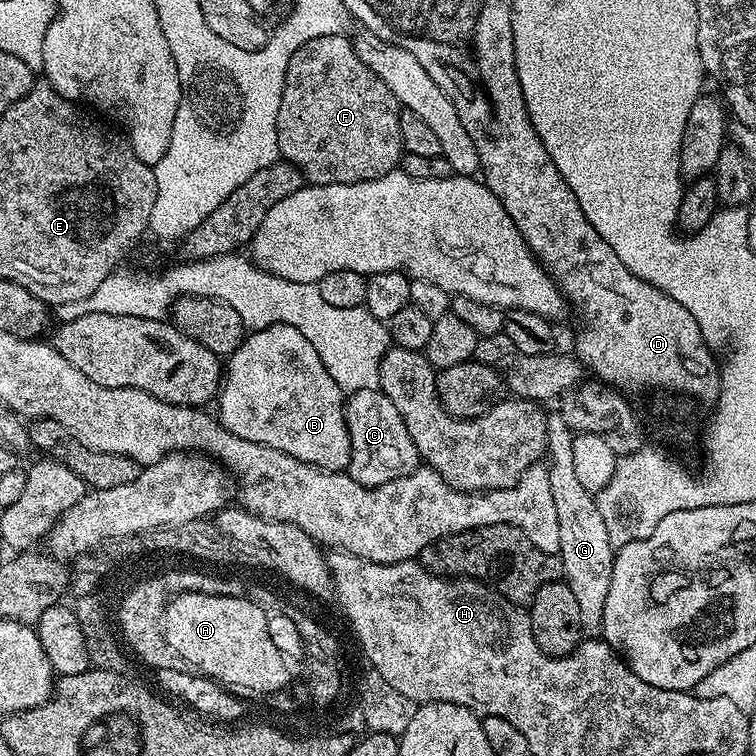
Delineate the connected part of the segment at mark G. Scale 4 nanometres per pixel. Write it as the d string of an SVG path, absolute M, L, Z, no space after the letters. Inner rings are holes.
M559 414L548 416L546 446L550 494L554 498L554 514L558 514L558 555L564 567L563 583L570 586L570 591L578 602L578 614L582 614L585 633L596 634L600 632L602 610L606 606L606 594L610 588L614 545L610 542L610 533L606 531L606 522L602 522L602 514L598 514L596 496L581 486L575 474L574 433Z

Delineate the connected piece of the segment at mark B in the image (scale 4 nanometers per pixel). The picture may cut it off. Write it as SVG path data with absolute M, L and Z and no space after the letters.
M271 324L265 328L249 331L245 335L244 341L238 346L238 350L234 350L231 356L227 357L226 375L223 377L218 393L218 405L220 404L218 419L222 426L226 426L226 430L230 430L230 434L238 434L238 438L246 438L246 442L258 442L262 446L282 450L282 454L290 454L290 458L298 458L302 462L315 468L322 468L326 472L344 472L350 462L350 434L344 417L345 403L346 394L338 386L338 382L334 382L334 378L330 378L330 370L326 370L322 358L318 358L318 350L314 350L314 346L310 346L310 342L306 342L302 330L294 330L294 326L285 324Z

